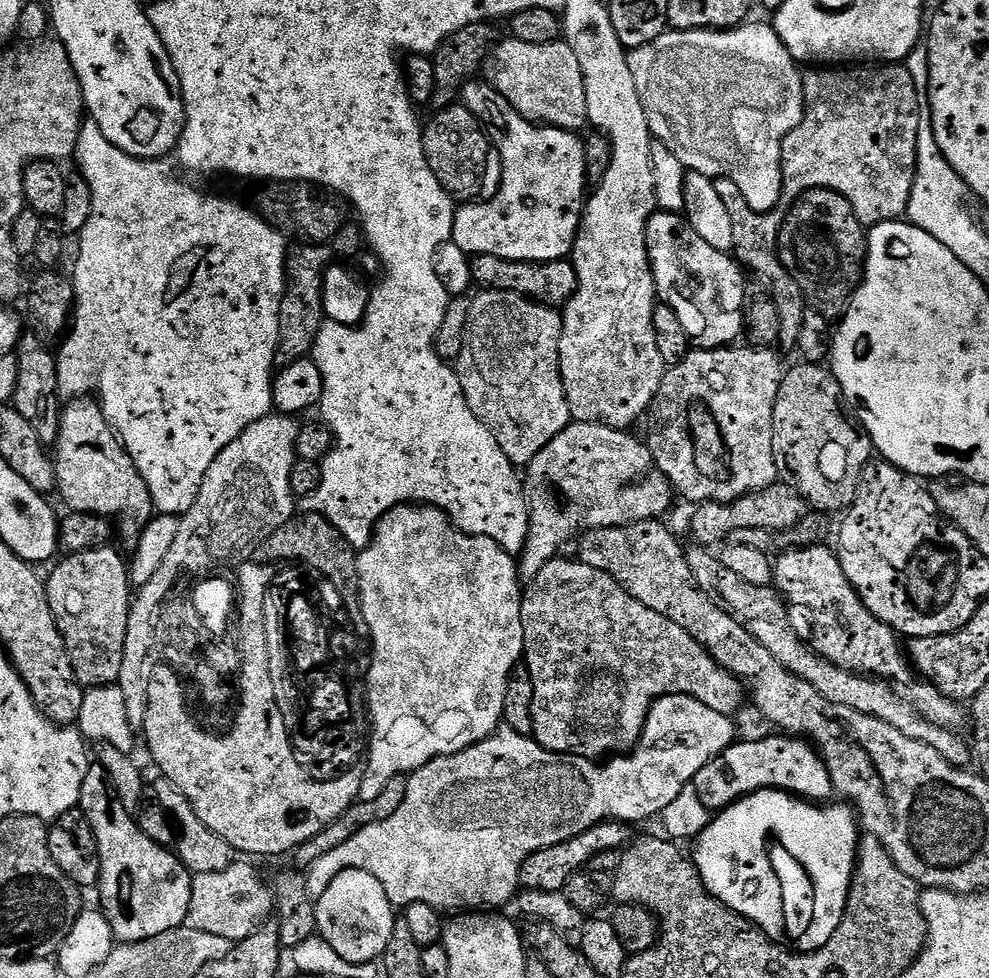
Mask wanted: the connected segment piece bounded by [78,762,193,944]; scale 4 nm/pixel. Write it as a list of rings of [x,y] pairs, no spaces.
[[[99,762],[89,767],[86,778],[82,782],[79,811],[90,822],[94,830],[94,838],[98,842],[100,855],[100,904],[104,916],[110,922],[113,937],[120,944],[138,944],[143,940],[158,938],[158,934],[166,934],[175,928],[185,927],[190,910],[190,894],[192,893],[193,873],[182,863],[175,851],[167,852],[160,844],[155,844],[138,825],[132,821],[133,813],[116,796],[110,782],[110,774],[106,774]]]

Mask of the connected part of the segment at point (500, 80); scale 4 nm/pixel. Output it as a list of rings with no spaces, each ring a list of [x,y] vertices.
[[[511,38],[501,39],[488,53],[482,76],[485,76],[483,79],[491,91],[502,94],[502,98],[506,98],[506,102],[510,102],[518,114],[534,124],[564,128],[575,133],[588,124],[582,66],[578,66],[578,54],[574,54],[566,42],[531,44]]]

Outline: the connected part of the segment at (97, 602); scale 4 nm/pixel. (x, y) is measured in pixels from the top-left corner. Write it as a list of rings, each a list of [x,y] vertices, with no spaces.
[[[109,546],[98,550],[86,550],[65,555],[64,561],[46,576],[48,605],[56,619],[58,630],[64,639],[66,650],[72,653],[72,669],[81,688],[107,688],[123,677],[123,654],[126,646],[128,616],[134,599],[134,588],[130,583],[130,564]]]

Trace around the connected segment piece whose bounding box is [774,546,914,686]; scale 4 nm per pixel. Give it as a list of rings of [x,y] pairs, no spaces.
[[[813,546],[779,553],[774,560],[774,587],[789,605],[797,604],[812,612],[816,628],[820,631],[816,636],[816,644],[814,640],[815,651],[834,662],[834,666],[862,676],[895,682],[900,686],[911,682],[914,669],[901,637],[881,620],[874,618],[874,614],[870,614],[850,578],[846,578],[839,555],[833,549],[831,552],[828,546]]]

